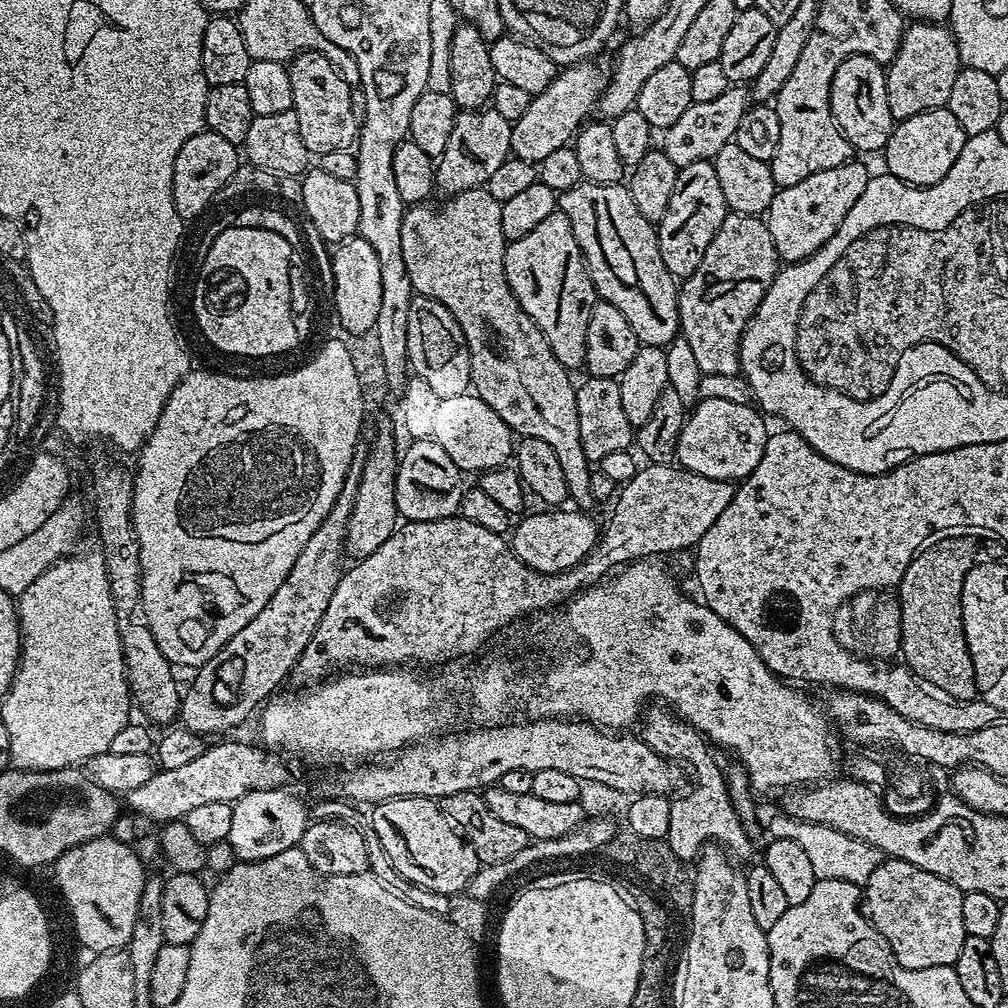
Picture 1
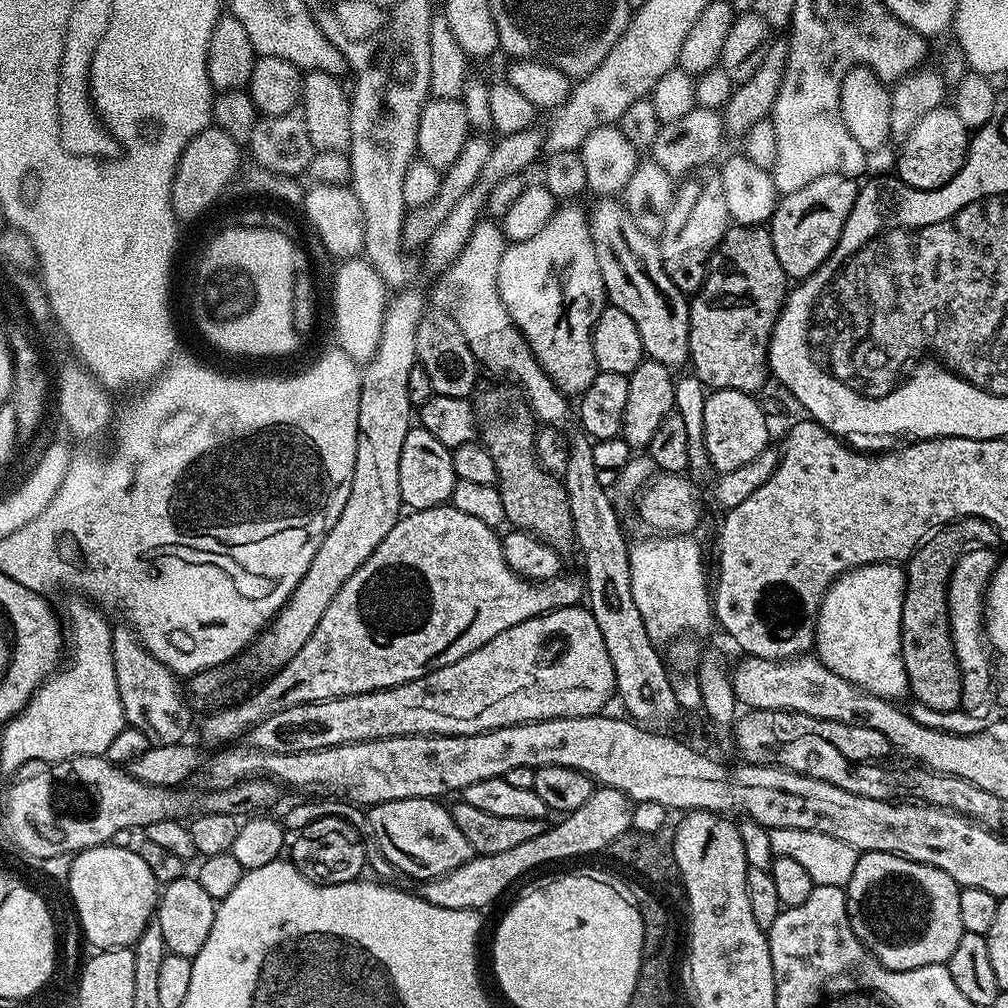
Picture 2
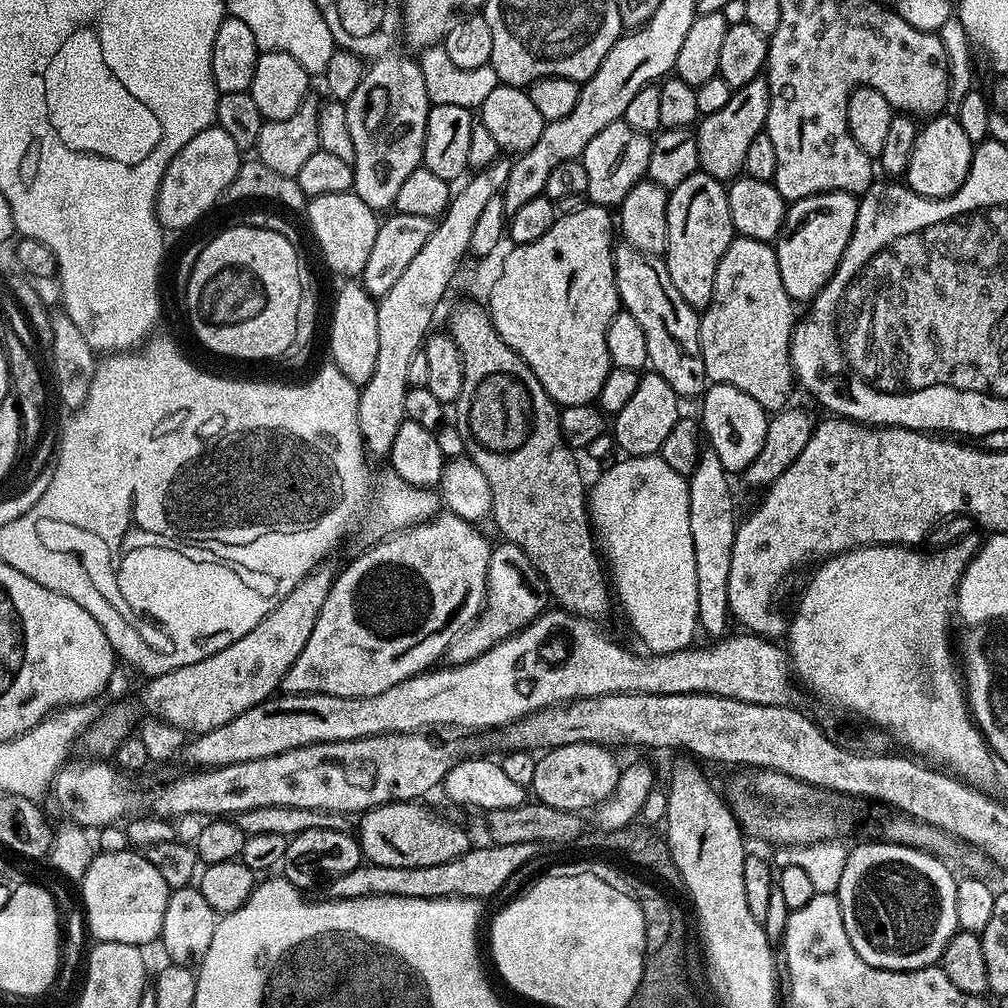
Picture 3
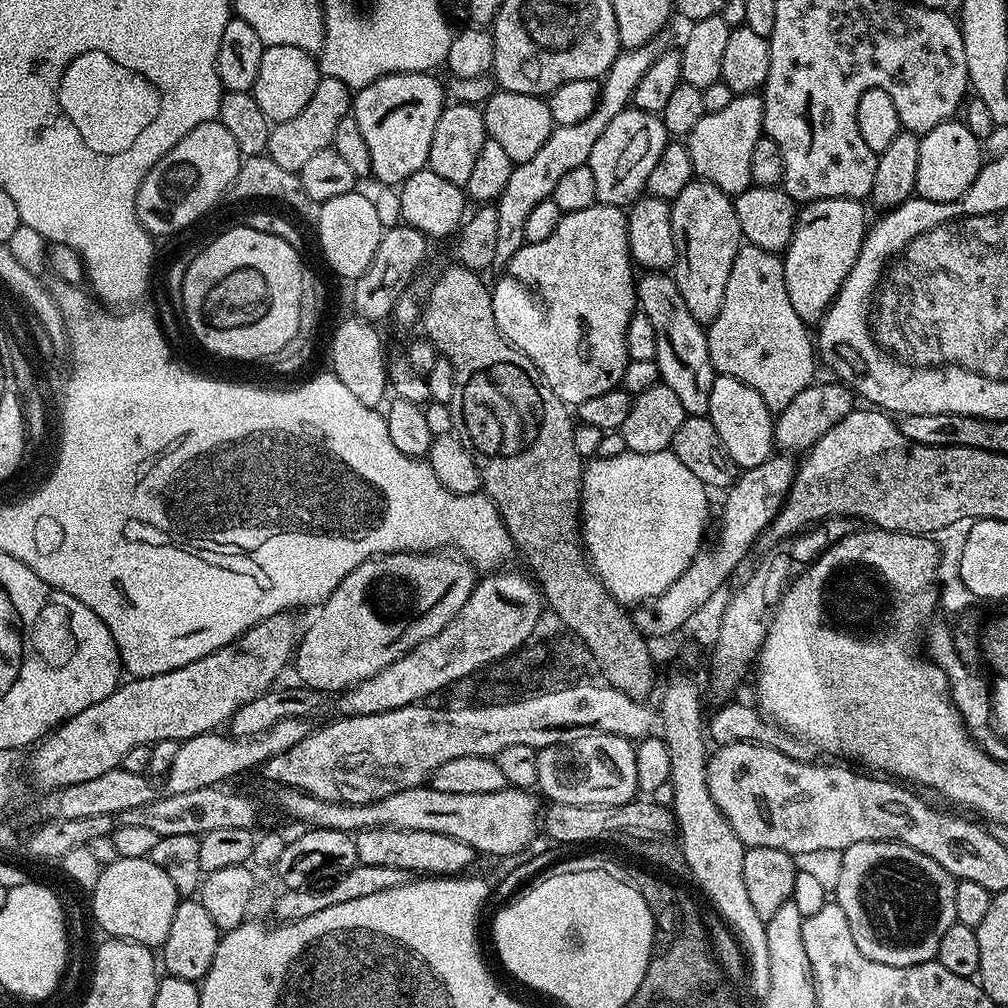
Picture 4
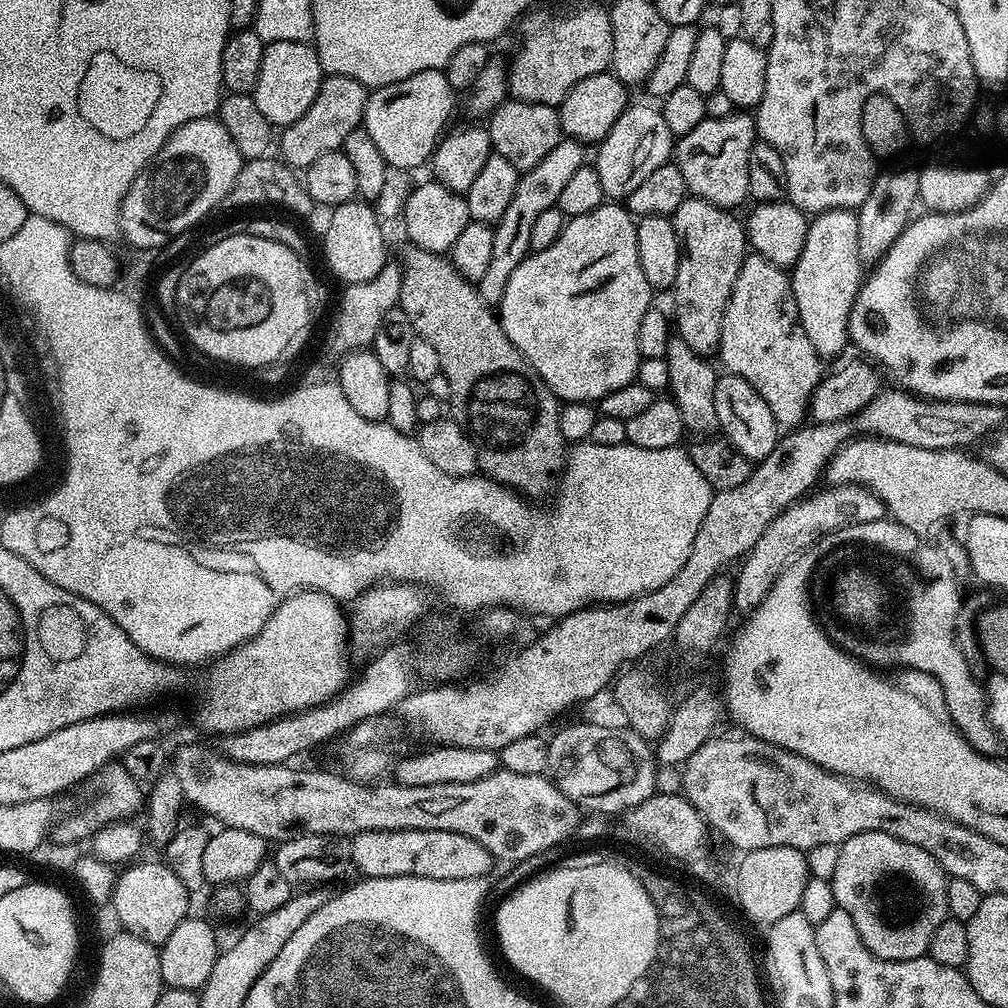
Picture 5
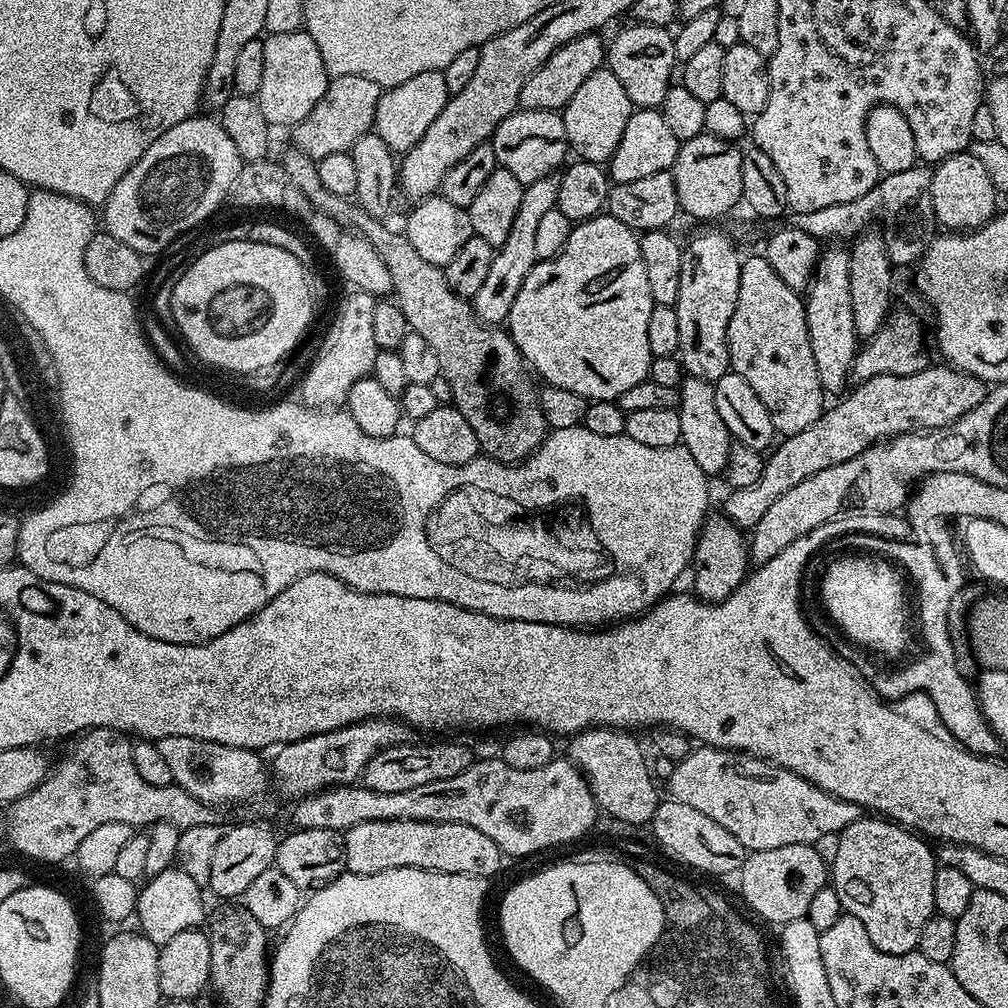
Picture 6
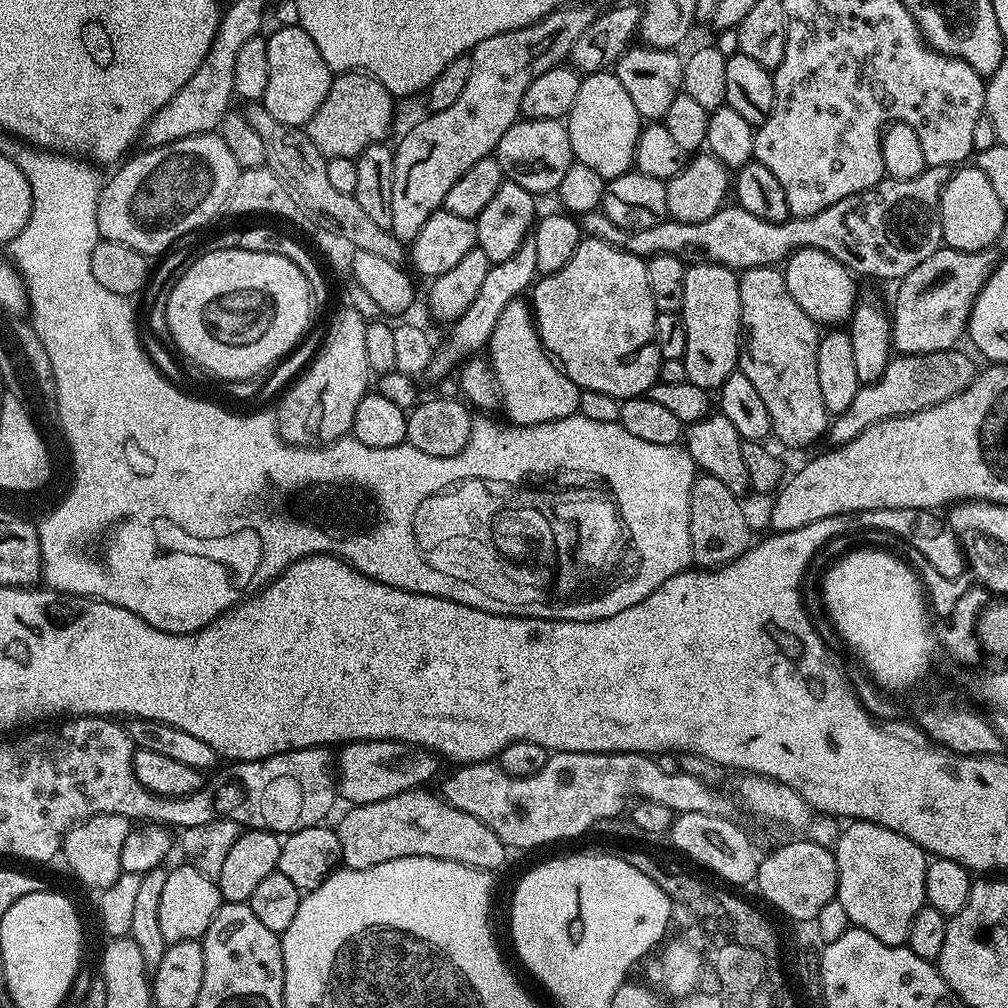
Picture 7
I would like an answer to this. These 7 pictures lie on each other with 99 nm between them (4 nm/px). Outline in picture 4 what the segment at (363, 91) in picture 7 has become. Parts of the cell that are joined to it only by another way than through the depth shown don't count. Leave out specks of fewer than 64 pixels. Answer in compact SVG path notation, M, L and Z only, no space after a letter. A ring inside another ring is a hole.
M321 75L318 86L314 90L314 98L310 98L310 102L306 102L298 114L294 114L294 118L290 118L281 124L272 124L268 134L268 151L266 153L274 162L283 169L299 174L302 166L306 166L306 162L313 154L318 154L318 150L326 150L331 148L332 139L334 138L334 130L338 130L338 122L342 122L342 118L346 118L354 108L354 92L346 86L346 82L338 82L338 78L330 78Z

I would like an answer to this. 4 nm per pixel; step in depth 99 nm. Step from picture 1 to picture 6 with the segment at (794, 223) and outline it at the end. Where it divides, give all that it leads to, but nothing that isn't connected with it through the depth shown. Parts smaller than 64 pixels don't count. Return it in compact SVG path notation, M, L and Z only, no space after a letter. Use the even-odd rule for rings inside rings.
M828 246L821 251L820 260L816 263L816 275L806 289L804 300L810 350L814 350L818 378L828 394L840 391L843 393L849 387L852 363L858 351L858 337L854 330L854 306L850 298L848 253L849 249L844 246Z

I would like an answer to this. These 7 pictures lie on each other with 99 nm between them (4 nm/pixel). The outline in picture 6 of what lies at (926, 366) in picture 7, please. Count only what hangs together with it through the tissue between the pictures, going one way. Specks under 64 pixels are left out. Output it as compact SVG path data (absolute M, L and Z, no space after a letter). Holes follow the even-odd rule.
M939 363L914 374L878 374L869 380L859 381L856 389L853 387L840 398L845 400L838 401L833 408L832 405L825 407L814 426L806 426L806 430L798 430L798 434L783 437L779 441L781 444L777 443L771 449L772 457L769 455L765 459L762 478L758 478L754 486L729 491L729 496L724 500L723 515L733 520L741 530L751 530L762 514L766 514L766 510L770 510L770 506L786 494L786 490L798 486L798 482L806 482L810 474L819 474L830 466L838 466L838 462L850 462L850 458L889 436L945 428L947 424L970 414L970 410L986 398L989 385L969 372Z

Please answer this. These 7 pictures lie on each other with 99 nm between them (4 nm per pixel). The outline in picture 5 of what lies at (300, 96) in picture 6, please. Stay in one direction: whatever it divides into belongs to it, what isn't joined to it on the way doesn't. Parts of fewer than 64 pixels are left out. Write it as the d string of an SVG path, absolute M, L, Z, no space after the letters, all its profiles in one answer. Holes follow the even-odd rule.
M274 42L265 44L262 54L262 70L258 70L258 82L250 95L258 102L258 110L273 126L283 126L298 122L310 102L318 98L320 83L326 73L318 62L315 47L308 42Z

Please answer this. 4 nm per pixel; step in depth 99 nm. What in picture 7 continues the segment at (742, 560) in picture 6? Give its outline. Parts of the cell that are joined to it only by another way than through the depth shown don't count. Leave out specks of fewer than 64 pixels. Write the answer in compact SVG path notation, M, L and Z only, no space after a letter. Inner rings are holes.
M697 475L690 490L690 546L693 561L701 569L718 569L723 564L734 562L752 547L754 535L748 525L748 516L740 504L743 504L741 497L730 494L729 488L722 486L718 478Z

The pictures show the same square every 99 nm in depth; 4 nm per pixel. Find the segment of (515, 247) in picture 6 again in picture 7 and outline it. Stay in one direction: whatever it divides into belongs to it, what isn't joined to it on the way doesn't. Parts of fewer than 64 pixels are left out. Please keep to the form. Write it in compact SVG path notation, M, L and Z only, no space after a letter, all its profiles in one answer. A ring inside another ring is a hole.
M529 238L522 242L522 246L518 250L518 254L514 254L514 258L506 258L506 262L492 265L490 274L486 274L474 302L470 302L470 310L466 310L466 314L462 314L462 318L455 320L451 325L452 334L448 341L441 348L439 345L433 351L427 375L436 376L435 378L447 377L451 373L448 371L452 367L453 371L466 357L479 353L476 352L479 348L480 351L487 349L488 339L494 332L494 326L497 324L502 310L506 310L510 301L521 299L531 289L537 276L538 253L534 250L534 242Z

